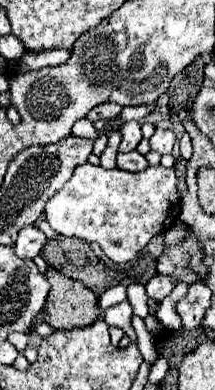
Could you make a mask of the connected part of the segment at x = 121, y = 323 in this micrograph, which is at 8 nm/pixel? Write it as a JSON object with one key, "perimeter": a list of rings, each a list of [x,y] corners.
{"perimeter":[[[125,300],[125,302],[117,304],[117,306],[111,306],[111,308],[105,312],[103,320],[105,320],[109,326],[121,328],[129,337],[130,342],[137,343],[136,333],[131,325],[131,316],[133,316],[133,310],[131,310],[129,302]]]}

